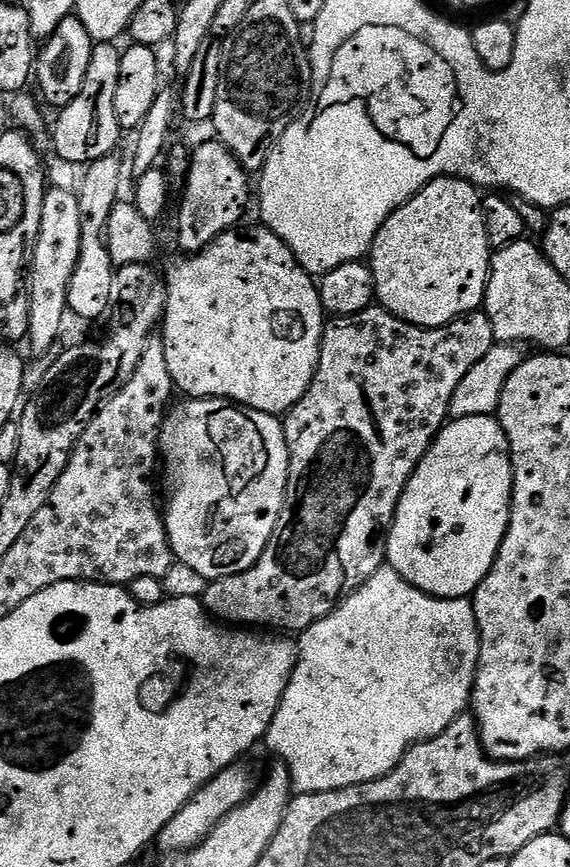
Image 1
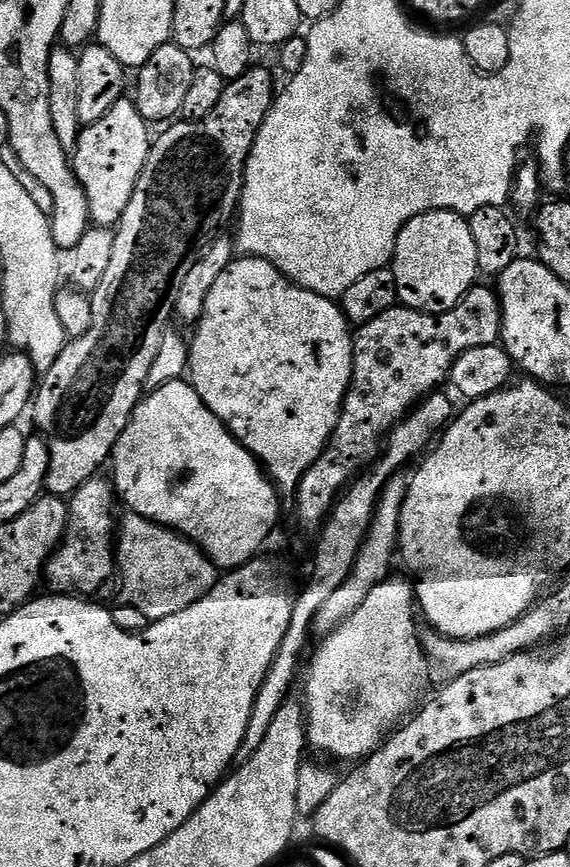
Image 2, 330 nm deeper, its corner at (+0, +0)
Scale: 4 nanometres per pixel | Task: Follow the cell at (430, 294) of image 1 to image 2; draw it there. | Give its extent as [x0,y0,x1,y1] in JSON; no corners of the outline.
[390,212,480,314]

